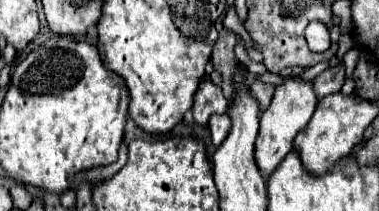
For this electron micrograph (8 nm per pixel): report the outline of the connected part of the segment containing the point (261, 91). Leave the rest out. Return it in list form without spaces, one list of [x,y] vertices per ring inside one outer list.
[[[256,81],[256,83],[252,83],[252,95],[258,99],[258,103],[260,103],[260,109],[262,111],[266,111],[268,109],[268,105],[270,105],[270,101],[272,101],[272,93],[274,93],[274,85],[268,85],[268,83],[260,83],[260,81]]]

